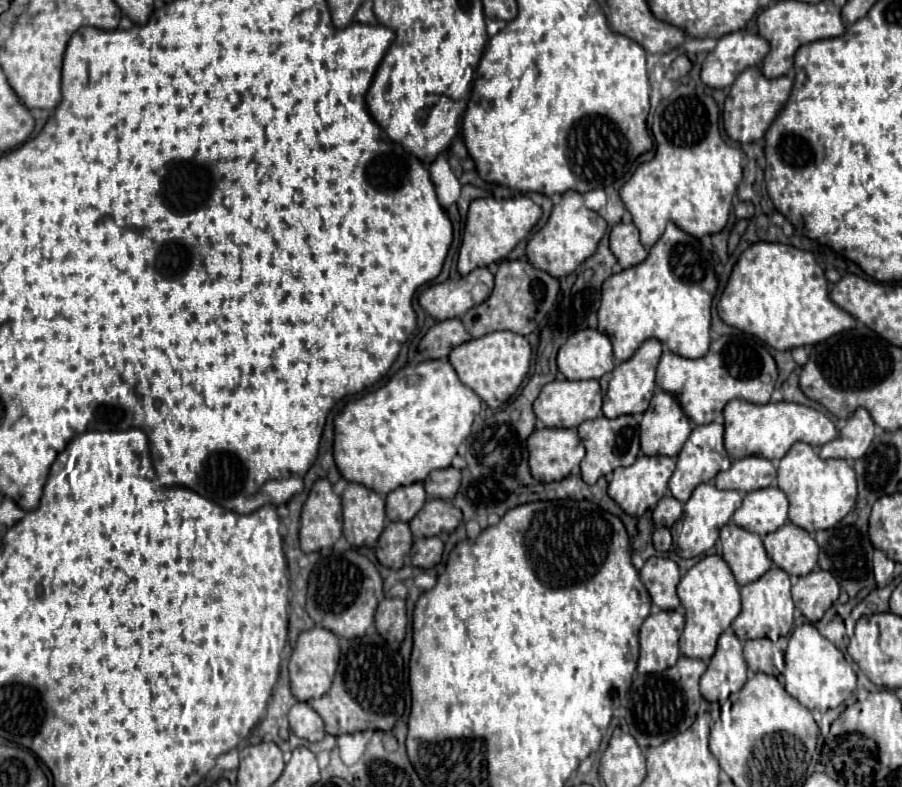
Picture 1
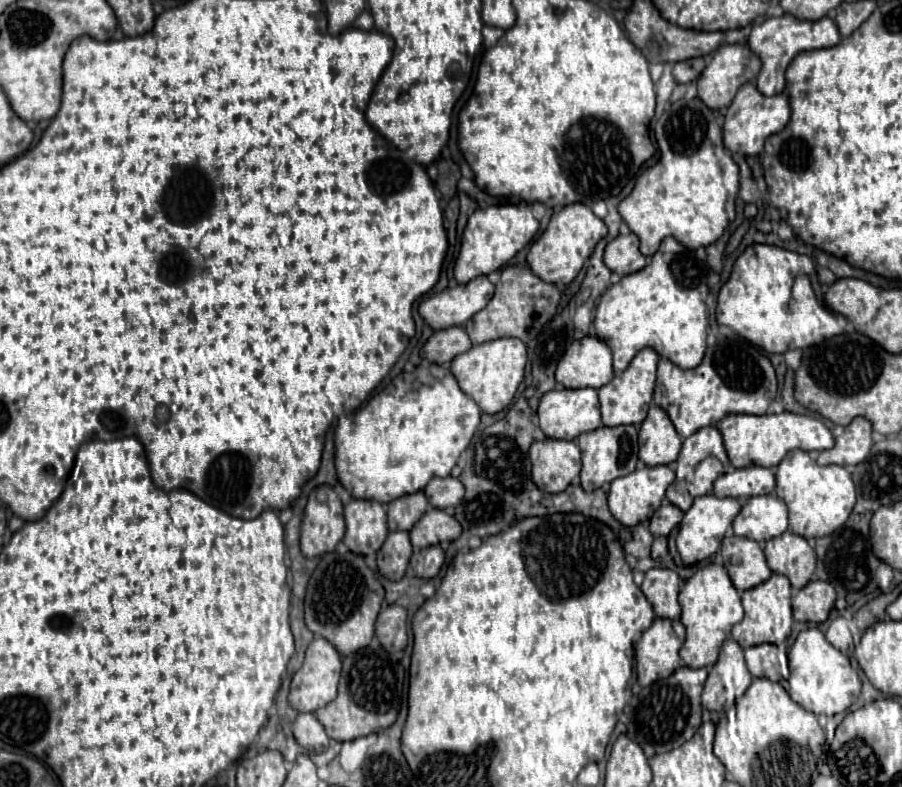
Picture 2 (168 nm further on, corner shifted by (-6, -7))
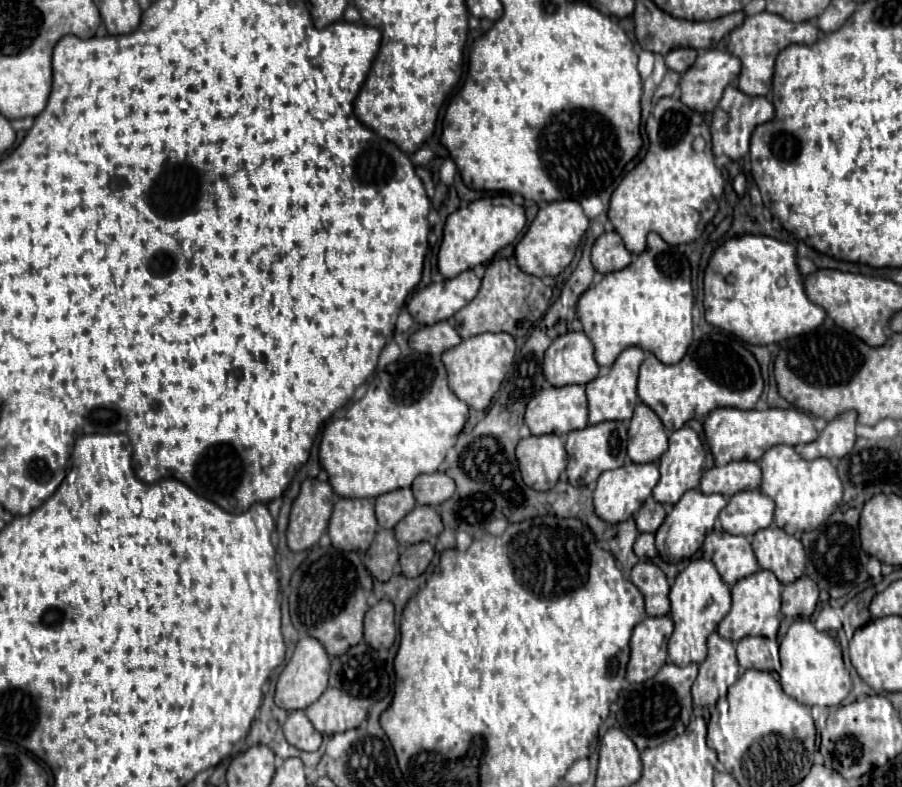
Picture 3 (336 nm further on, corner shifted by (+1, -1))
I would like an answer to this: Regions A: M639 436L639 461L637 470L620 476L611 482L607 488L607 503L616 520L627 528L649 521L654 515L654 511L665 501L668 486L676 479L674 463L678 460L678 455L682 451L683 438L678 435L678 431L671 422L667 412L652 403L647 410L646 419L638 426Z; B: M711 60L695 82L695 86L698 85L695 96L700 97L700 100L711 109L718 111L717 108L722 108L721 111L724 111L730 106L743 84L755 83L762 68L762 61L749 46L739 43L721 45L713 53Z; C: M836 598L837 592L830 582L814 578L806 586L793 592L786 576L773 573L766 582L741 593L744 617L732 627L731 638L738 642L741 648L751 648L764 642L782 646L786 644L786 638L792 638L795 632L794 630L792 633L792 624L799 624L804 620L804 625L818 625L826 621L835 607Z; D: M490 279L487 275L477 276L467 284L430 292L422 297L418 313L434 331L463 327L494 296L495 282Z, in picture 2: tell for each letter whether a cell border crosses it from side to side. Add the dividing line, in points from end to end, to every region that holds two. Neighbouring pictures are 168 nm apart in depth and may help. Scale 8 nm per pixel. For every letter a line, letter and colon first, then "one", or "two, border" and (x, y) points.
A: two, border (642, 465), (665, 463), (673, 466)
B: one
C: two, border (792, 591), (790, 605), (792, 616), (796, 622)
D: one

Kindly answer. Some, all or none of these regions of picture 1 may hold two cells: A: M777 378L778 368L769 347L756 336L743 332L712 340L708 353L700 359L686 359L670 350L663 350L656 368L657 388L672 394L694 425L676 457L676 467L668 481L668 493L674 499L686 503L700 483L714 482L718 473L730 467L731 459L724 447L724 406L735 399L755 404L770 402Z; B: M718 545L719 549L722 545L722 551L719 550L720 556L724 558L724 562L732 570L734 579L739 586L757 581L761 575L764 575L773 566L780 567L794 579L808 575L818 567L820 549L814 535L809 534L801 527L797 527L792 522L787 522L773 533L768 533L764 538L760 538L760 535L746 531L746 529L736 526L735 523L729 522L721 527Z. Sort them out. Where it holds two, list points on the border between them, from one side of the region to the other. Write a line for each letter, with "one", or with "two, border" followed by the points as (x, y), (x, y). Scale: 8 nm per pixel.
A: two, border (721, 421), (707, 422), (694, 425)
B: two, border (763, 538), (763, 548), (773, 565)

